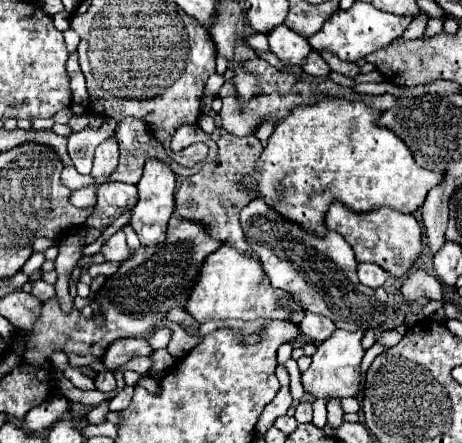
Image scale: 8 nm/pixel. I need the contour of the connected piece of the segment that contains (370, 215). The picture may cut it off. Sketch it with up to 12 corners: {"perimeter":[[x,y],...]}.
{"perimeter":[[334,201],[326,227],[356,261],[400,277],[422,251],[422,229],[392,207],[364,213]]}

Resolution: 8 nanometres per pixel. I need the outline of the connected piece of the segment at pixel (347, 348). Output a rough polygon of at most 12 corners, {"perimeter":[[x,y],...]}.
{"perimeter":[[362,327],[336,329],[302,373],[314,397],[356,397]]}

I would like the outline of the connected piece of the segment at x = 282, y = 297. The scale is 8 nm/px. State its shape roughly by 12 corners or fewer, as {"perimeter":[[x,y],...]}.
{"perimeter":[[222,245],[200,271],[188,313],[288,319],[304,311],[274,289],[258,257]]}

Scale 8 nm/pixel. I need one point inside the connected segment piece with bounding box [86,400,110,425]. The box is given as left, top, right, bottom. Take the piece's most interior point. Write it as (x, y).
(96, 416)

